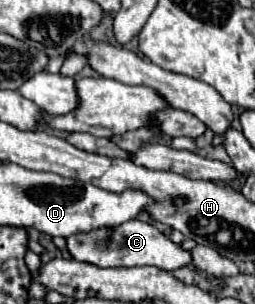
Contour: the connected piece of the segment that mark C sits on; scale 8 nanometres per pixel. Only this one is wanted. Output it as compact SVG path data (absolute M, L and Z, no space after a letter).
M129 220L125 224L113 226L113 228L97 228L85 234L73 234L67 238L67 250L71 256L79 262L89 262L103 268L115 268L115 266L157 266L163 270L177 270L191 262L191 254L187 250L181 250L181 246L173 244L165 234L161 234L153 224L141 222L141 220Z

